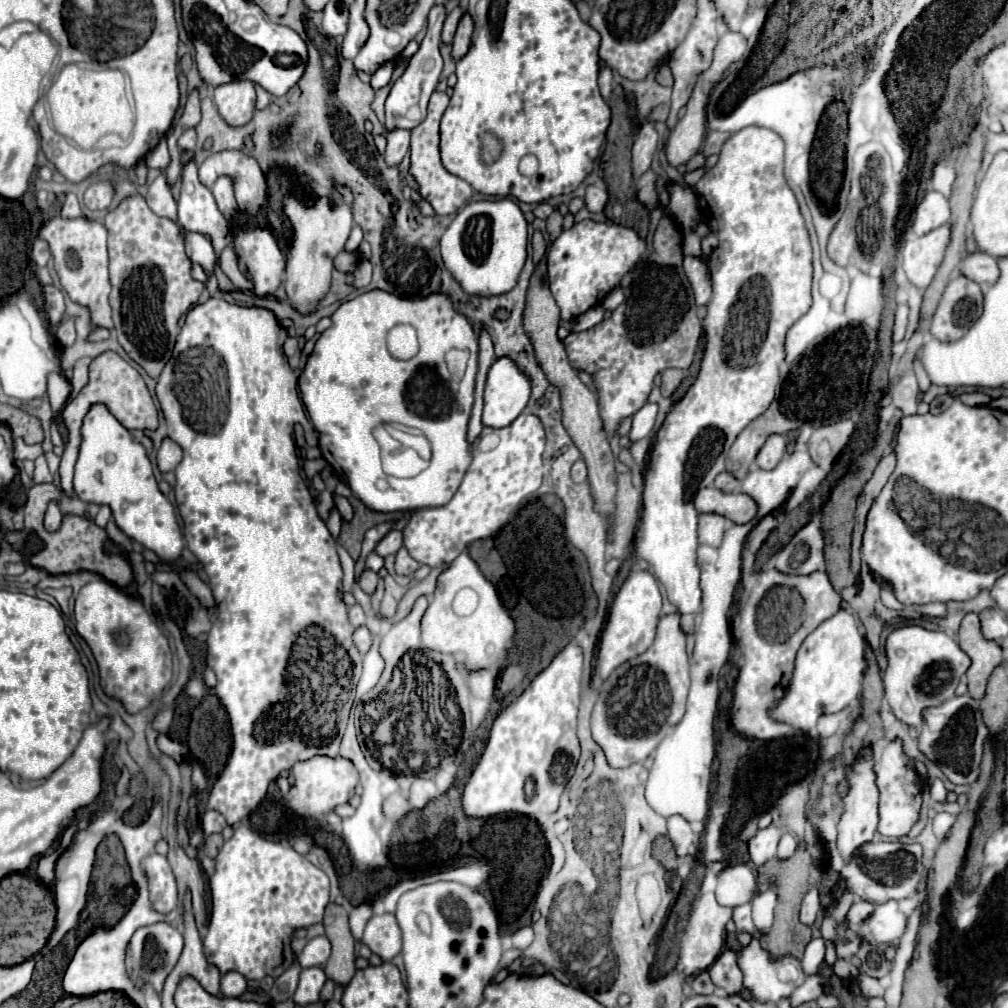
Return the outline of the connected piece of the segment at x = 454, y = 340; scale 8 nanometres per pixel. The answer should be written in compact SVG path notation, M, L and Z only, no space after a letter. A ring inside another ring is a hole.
M366 292L350 302L344 302L332 314L332 324L318 338L314 352L306 362L304 374L298 380L298 388L308 418L314 424L314 430L318 432L318 446L322 450L322 456L334 468L338 478L350 486L354 496L360 502L364 502L368 510L402 512L402 510L420 510L428 506L442 506L454 496L456 488L460 486L460 480L464 478L464 472L468 470L470 464L470 444L466 440L466 428L474 402L476 370L478 370L478 336L468 324L468 318L460 316L452 308L448 296L404 300L400 296L388 296L388 292ZM396 324L410 324L418 332L420 352L408 362L394 360L386 350L386 334ZM452 348L470 350L470 360L464 380L460 380L458 384L450 384L448 368L444 362L446 352ZM392 422L404 424L408 428L418 428L432 444L432 460L430 466L424 472L420 472L416 478L408 480L398 478L398 490L384 490L378 484L380 480L384 480L384 472L382 472L382 450L378 442L380 434L376 434L376 428L378 424L392 424Z

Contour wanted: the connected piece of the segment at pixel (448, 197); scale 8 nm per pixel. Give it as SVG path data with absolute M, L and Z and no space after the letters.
M446 92L432 94L430 104L428 104L428 116L424 118L422 124L418 124L412 130L412 148L410 148L410 152L412 152L410 172L414 174L414 178L420 184L422 198L426 198L430 202L430 206L434 208L436 214L454 214L462 208L464 202L468 202L472 198L472 186L466 180L450 174L442 166L442 160L440 160L440 120L442 120L442 114L446 112L448 104L450 104L450 98Z

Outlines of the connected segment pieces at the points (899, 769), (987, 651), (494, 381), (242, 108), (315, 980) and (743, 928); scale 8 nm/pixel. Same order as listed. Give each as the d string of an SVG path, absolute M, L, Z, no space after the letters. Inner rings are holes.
M894 740L894 742L890 742L886 746L886 750L882 752L881 761L877 761L877 765L874 765L874 773L876 775L875 783L878 792L880 792L880 824L878 824L878 832L882 836L892 836L892 838L906 836L910 832L910 828L914 826L914 822L918 820L924 786L920 784L914 766L904 756L900 740Z
M978 614L964 616L958 632L958 644L972 658L972 666L968 668L968 694L974 700L980 700L984 696L988 676L1002 662L1002 648L992 640L984 640Z
M498 358L486 380L482 424L490 428L510 426L526 408L530 380L508 358Z
M234 80L214 88L214 104L230 126L244 126L252 118L254 100L256 94L250 80Z
M306 968L306 970L302 970L292 1000L296 1004L314 1004L314 1002L318 1002L324 980L326 980L326 974L324 974L322 968Z
M742 904L742 906L734 908L734 924L736 924L736 932L748 932L748 934L756 934L758 932L754 922L752 922L748 904Z

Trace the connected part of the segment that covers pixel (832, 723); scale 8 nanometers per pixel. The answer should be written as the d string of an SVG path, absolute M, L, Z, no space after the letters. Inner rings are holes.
M840 610L838 614L822 622L800 646L794 662L792 680L784 696L768 710L770 718L802 730L818 741L843 727L861 697L862 672L866 668L864 648L864 634L856 626L850 612Z

